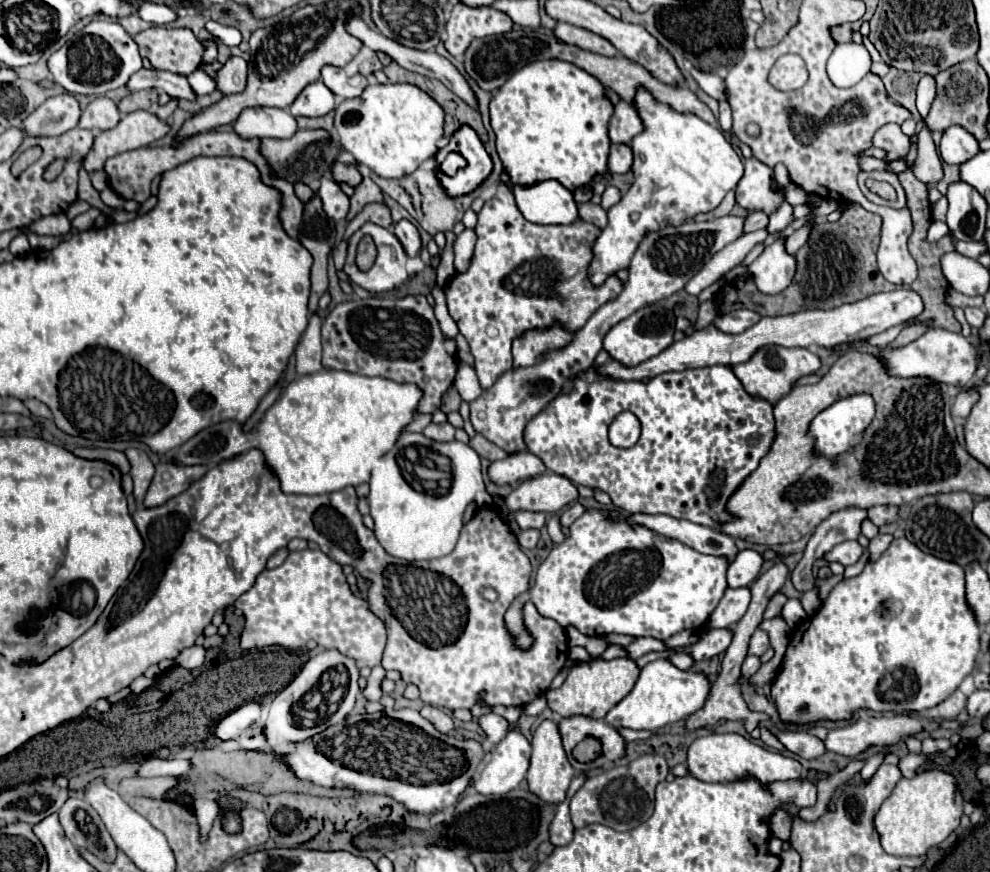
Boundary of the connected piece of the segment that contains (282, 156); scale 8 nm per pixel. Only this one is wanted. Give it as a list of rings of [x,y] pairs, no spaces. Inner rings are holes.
[[[323,128],[317,130],[297,130],[291,138],[287,140],[275,140],[275,138],[263,138],[261,140],[261,152],[273,166],[273,172],[287,178],[289,182],[303,182],[311,188],[317,188],[323,176],[331,174],[331,166],[337,162],[341,156],[339,144],[331,138],[331,134]]]

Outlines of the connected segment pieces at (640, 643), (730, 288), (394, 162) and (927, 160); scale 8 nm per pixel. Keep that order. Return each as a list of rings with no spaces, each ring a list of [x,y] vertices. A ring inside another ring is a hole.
[[[637,638],[629,646],[625,646],[625,650],[633,660],[637,660],[639,656],[643,656],[651,650],[665,650],[665,646],[661,640],[655,640],[655,638]]]
[[[849,204],[843,210],[841,220],[837,222],[825,222],[815,224],[811,230],[809,242],[797,250],[797,274],[793,284],[775,294],[765,296],[757,290],[753,280],[749,276],[741,276],[733,282],[723,284],[719,292],[719,308],[725,312],[731,306],[743,306],[743,310],[733,310],[729,314],[717,316],[713,324],[727,334],[741,334],[751,324],[755,324],[761,316],[783,316],[783,314],[795,314],[799,310],[811,310],[811,308],[835,308],[847,302],[857,302],[859,298],[867,298],[877,292],[893,290],[893,284],[889,284],[877,270],[875,252],[879,246],[879,230],[881,230],[881,216],[875,216],[867,210],[863,210],[859,204]]]
[[[375,84],[367,86],[359,98],[343,100],[335,108],[335,128],[341,146],[355,156],[359,164],[369,166],[383,178],[403,178],[419,164],[437,154],[437,142],[443,136],[443,108],[423,90],[411,84]]]
[[[923,128],[919,132],[919,150],[915,160],[915,176],[925,184],[937,184],[943,178],[941,172],[941,158],[937,156],[935,144],[929,132]]]

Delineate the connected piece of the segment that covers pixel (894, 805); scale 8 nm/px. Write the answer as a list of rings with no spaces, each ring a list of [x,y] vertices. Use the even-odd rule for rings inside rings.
[[[925,770],[917,776],[901,778],[875,816],[881,846],[893,856],[925,856],[929,848],[939,846],[957,826],[963,814],[963,796],[951,774]]]

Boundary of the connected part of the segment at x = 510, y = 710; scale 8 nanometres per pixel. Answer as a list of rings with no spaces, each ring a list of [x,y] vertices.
[[[489,706],[489,710],[507,718],[511,724],[515,724],[517,718],[521,716],[521,708],[513,708],[513,706]]]

